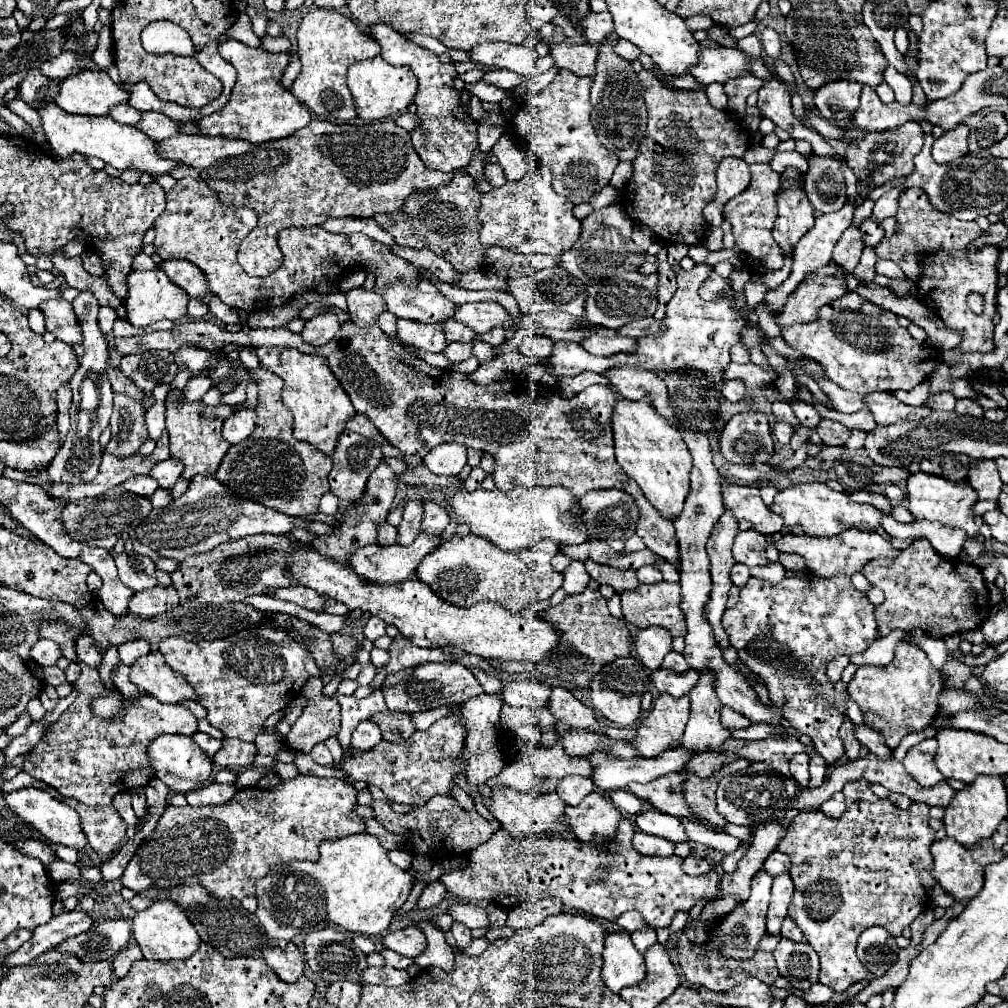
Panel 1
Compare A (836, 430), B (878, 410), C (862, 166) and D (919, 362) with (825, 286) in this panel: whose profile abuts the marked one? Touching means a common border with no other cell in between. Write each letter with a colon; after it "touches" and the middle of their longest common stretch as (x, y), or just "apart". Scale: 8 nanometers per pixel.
A: apart
B: apart
C: apart
D: touches (817, 315)

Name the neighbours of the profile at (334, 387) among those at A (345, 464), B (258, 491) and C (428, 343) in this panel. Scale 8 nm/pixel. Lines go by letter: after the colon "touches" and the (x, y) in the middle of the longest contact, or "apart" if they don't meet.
A: touches (337, 441)
B: touches (292, 414)
C: apart

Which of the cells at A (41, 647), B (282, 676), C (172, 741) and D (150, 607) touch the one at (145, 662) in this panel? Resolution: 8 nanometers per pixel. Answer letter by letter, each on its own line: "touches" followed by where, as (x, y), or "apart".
A: apart
B: touches (178, 674)
C: apart
D: apart

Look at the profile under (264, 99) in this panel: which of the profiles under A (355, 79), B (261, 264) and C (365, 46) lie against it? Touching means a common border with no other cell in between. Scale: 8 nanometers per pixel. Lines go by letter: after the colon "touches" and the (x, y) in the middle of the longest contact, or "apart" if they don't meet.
A: apart
B: touches (254, 143)
C: touches (300, 101)

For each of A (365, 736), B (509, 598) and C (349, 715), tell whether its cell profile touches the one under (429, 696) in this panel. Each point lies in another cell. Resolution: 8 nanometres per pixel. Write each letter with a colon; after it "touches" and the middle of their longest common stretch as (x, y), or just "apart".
A: apart
B: apart
C: touches (384, 699)

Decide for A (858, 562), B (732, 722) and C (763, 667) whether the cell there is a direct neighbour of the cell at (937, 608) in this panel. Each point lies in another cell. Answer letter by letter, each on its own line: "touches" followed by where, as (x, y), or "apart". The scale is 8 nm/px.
A: touches (878, 558)
B: apart
C: touches (875, 622)

